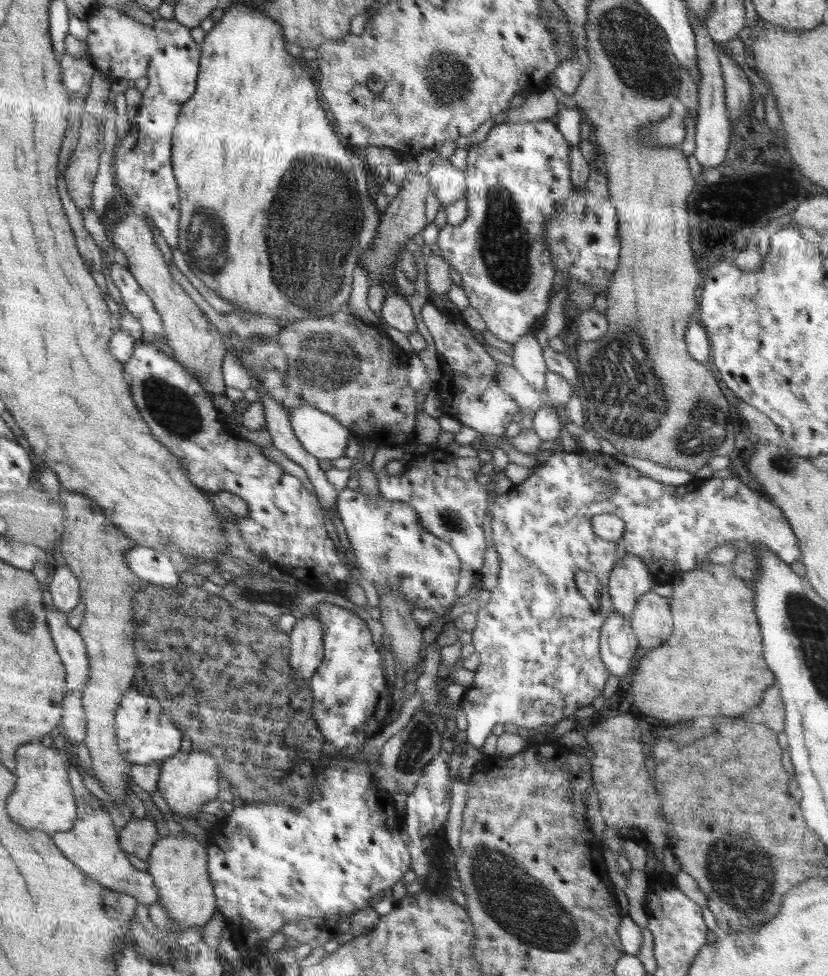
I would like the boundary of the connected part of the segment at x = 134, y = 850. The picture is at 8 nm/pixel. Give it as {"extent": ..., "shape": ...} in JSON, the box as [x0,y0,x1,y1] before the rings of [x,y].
{"extent":[121,812,158,862],"shape":[[[148,812],[142,819],[132,818],[127,822],[121,831],[121,844],[126,852],[148,862],[158,837],[156,822]]]}

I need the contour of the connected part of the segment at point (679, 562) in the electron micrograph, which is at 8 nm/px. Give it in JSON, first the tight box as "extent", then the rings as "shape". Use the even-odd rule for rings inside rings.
{"extent":[460,451,802,751],"shape":[[[562,451],[558,454],[544,456],[542,465],[536,467],[528,479],[520,484],[513,484],[507,493],[493,497],[487,507],[487,512],[490,512],[492,517],[492,541],[500,559],[498,584],[491,591],[489,602],[485,607],[480,608],[476,614],[477,624],[472,633],[472,645],[474,645],[476,653],[479,655],[480,667],[475,671],[474,682],[469,688],[466,688],[460,702],[464,713],[466,713],[466,719],[468,719],[468,727],[465,730],[466,740],[470,747],[474,746],[476,750],[480,751],[482,751],[486,737],[492,733],[493,728],[498,724],[513,724],[518,727],[528,728],[531,731],[536,731],[540,726],[546,726],[548,732],[554,725],[574,715],[578,709],[592,705],[594,698],[602,695],[606,681],[610,676],[599,654],[601,628],[612,609],[611,600],[608,597],[609,574],[612,572],[616,562],[622,559],[626,553],[642,557],[642,561],[644,561],[648,571],[650,571],[650,575],[652,575],[652,586],[671,582],[685,572],[703,566],[706,562],[710,563],[710,550],[718,546],[731,544],[732,540],[747,540],[750,544],[764,543],[766,548],[770,549],[774,555],[779,555],[779,559],[787,563],[796,562],[802,556],[800,547],[798,547],[798,537],[792,531],[792,527],[786,520],[782,509],[774,502],[768,501],[766,497],[744,485],[738,475],[734,474],[726,479],[693,478],[687,484],[678,486],[666,485],[644,476],[632,466],[613,461],[612,456],[601,452],[588,453],[579,451],[568,453]],[[580,570],[594,572],[596,578],[602,583],[604,597],[600,600],[601,606],[597,612],[594,611],[588,600],[578,592],[574,576]]]}

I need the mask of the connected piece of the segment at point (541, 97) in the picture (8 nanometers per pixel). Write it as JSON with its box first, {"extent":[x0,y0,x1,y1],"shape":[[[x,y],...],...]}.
{"extent":[504,88,557,123],"shape":[[[547,88],[538,91],[530,101],[525,102],[520,110],[508,110],[504,123],[532,122],[549,119],[557,112],[557,97]]]}

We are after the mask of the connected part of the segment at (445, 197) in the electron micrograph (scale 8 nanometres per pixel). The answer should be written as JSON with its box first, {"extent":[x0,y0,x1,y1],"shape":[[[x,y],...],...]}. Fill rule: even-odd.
{"extent":[426,158,467,206],"shape":[[[438,158],[426,173],[432,193],[444,206],[463,198],[467,192],[464,174],[444,158]]]}

